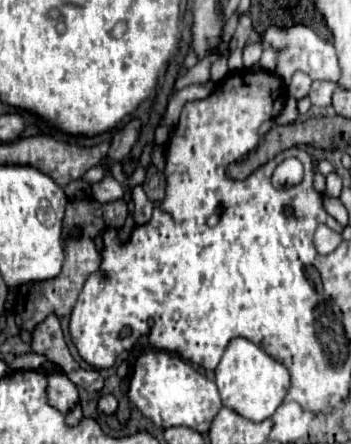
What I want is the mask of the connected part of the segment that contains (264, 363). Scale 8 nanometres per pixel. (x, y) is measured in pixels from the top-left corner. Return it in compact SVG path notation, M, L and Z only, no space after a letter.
M233 338L215 370L215 382L227 408L243 414L243 418L261 422L263 418L271 418L277 406L283 402L291 384L291 374L283 362L265 354L257 344L249 342L247 338Z

